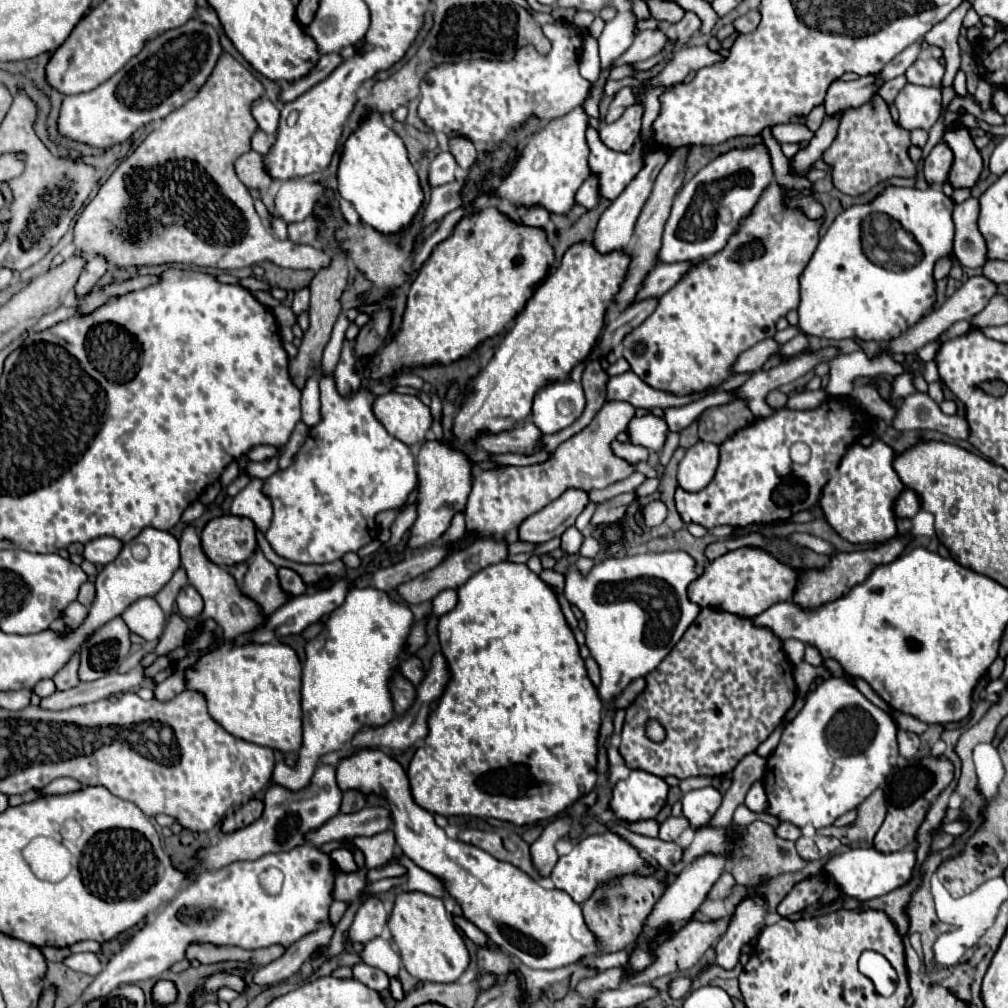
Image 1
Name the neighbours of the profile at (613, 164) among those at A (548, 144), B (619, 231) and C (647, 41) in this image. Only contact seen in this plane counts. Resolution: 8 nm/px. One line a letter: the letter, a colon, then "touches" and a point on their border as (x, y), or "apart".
A: touches (589, 151)
B: touches (634, 175)
C: apart

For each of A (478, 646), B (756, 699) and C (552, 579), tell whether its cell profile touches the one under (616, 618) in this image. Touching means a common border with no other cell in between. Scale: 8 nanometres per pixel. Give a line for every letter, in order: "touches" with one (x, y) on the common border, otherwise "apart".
A: touches (600, 699)
B: touches (674, 645)
C: touches (564, 583)

